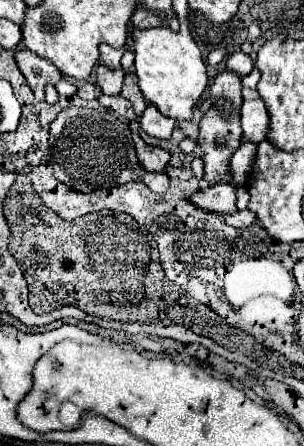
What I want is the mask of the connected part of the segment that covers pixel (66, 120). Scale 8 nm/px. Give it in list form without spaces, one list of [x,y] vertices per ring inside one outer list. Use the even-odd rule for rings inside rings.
[[[67,107],[51,123],[49,145],[53,153],[51,155],[53,173],[59,181],[81,193],[107,189],[137,179],[141,179],[153,193],[165,193],[169,187],[169,177],[165,173],[149,173],[149,171],[163,171],[171,155],[165,149],[147,145],[139,135],[135,135],[133,139],[129,125],[117,113]],[[133,139],[135,139],[135,147],[133,147]],[[135,149],[137,149],[137,157],[135,157]],[[139,163],[147,171],[141,171]]]

